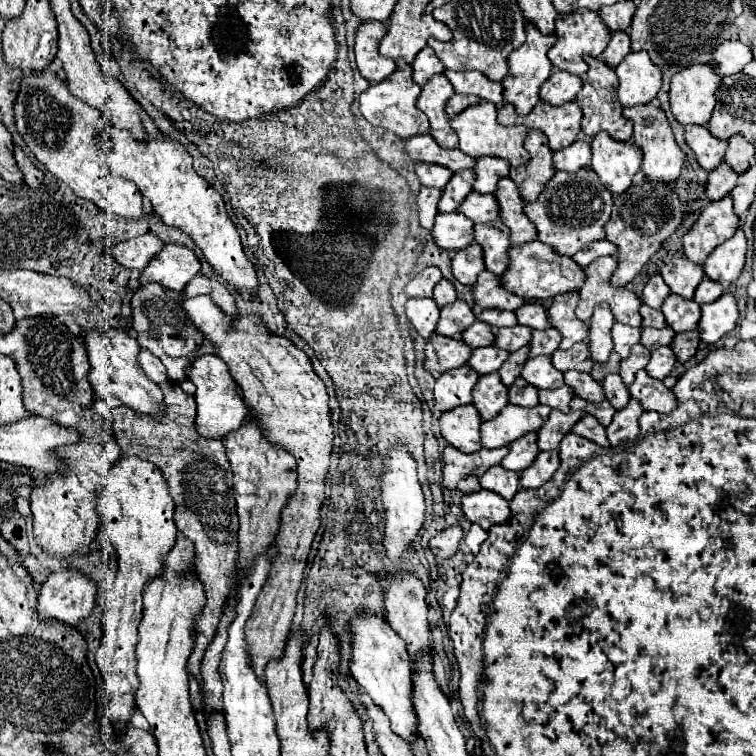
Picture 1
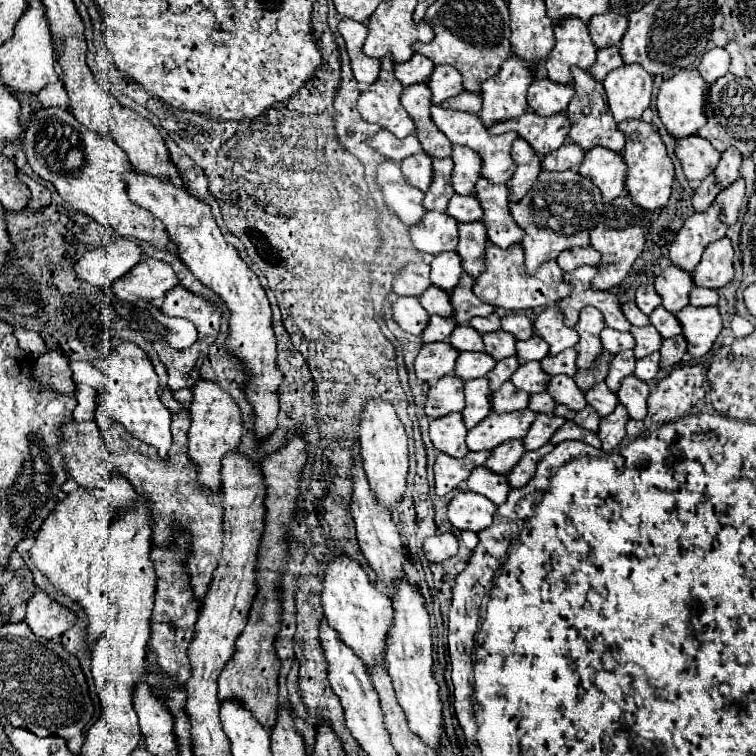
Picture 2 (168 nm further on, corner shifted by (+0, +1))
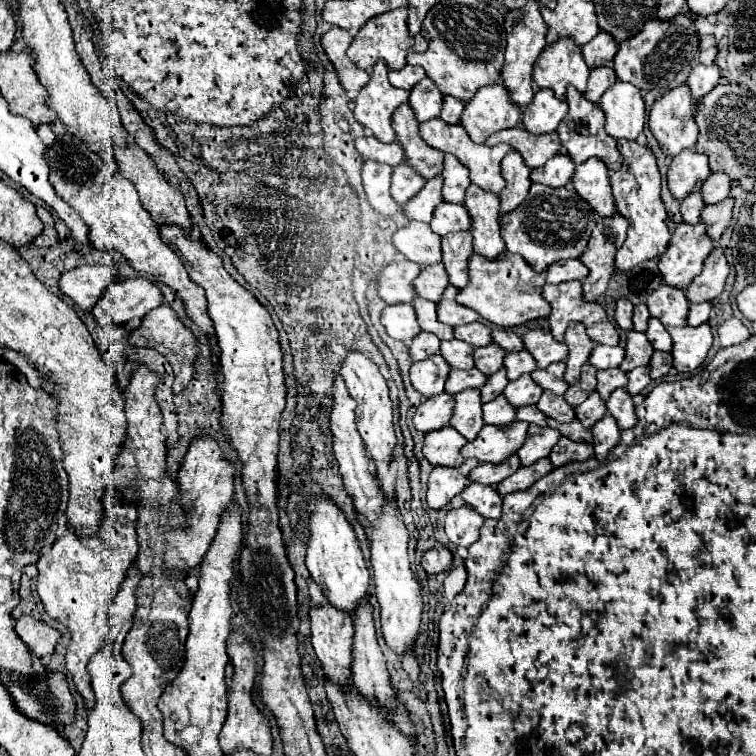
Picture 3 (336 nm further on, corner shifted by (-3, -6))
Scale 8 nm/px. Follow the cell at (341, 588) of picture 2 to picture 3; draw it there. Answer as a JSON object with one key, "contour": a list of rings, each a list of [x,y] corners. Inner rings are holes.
{"contour":[[[314,497],[310,509],[312,509],[312,517],[310,517],[306,567],[314,583],[322,589],[322,593],[330,601],[330,605],[352,617],[360,607],[360,603],[368,597],[368,589],[370,589],[370,573],[364,563],[364,555],[358,547],[356,535],[350,523],[346,521],[344,513],[328,497]]]}

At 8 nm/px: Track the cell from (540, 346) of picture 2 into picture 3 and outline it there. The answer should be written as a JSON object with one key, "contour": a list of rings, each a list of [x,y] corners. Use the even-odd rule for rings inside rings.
{"contour":[[[518,351],[518,353],[508,353],[504,357],[504,367],[508,371],[508,379],[514,381],[524,373],[532,373],[536,369],[536,361],[530,355],[530,351]]]}

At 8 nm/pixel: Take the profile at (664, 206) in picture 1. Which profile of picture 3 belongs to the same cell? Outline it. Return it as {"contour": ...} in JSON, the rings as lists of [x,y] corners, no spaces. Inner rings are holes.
{"contour":[[[620,213],[600,219],[596,229],[592,231],[588,247],[580,257],[582,263],[590,269],[590,275],[582,281],[586,301],[596,301],[606,293],[608,283],[616,275],[614,257],[626,239],[626,231],[628,221]]]}

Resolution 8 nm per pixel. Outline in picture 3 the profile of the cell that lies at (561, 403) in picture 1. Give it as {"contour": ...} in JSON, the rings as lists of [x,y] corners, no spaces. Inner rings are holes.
{"contour":[[[526,405],[526,407],[518,409],[518,419],[526,421],[526,423],[540,425],[540,427],[546,427],[546,415],[536,405]]]}

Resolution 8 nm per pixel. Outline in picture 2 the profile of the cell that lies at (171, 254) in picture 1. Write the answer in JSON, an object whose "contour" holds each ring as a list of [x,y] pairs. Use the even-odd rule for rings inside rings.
{"contour":[[[141,260],[129,274],[111,284],[111,294],[127,304],[135,304],[139,300],[153,302],[163,298],[175,286],[177,278],[171,266],[159,260]]]}

